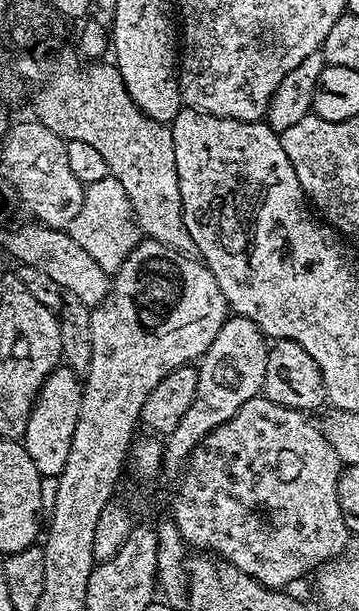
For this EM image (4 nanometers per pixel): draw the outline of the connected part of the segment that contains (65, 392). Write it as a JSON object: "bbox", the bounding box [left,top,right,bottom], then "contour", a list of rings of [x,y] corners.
{"bbox":[23,365,79,476],"contour":[[[60,365],[47,376],[35,399],[26,423],[26,434],[23,445],[33,460],[39,475],[59,476],[69,458],[71,427],[75,424],[78,411],[79,376],[66,365]]]}

